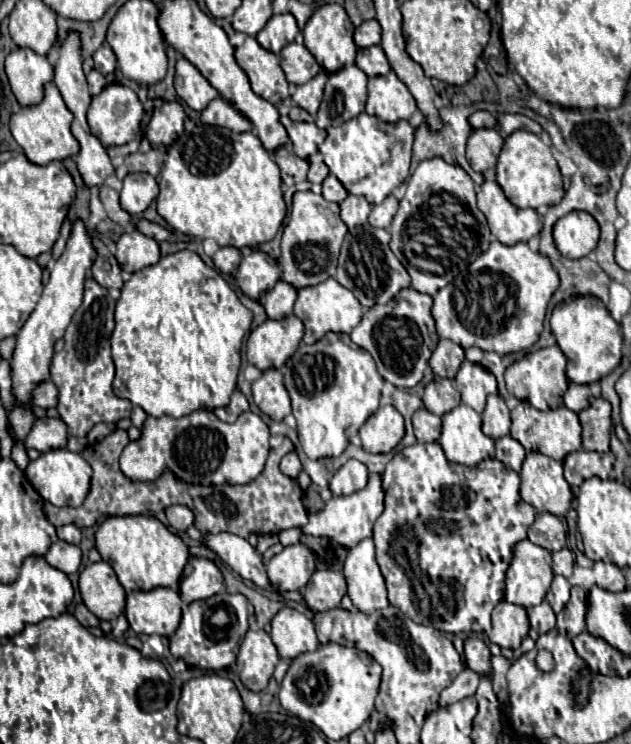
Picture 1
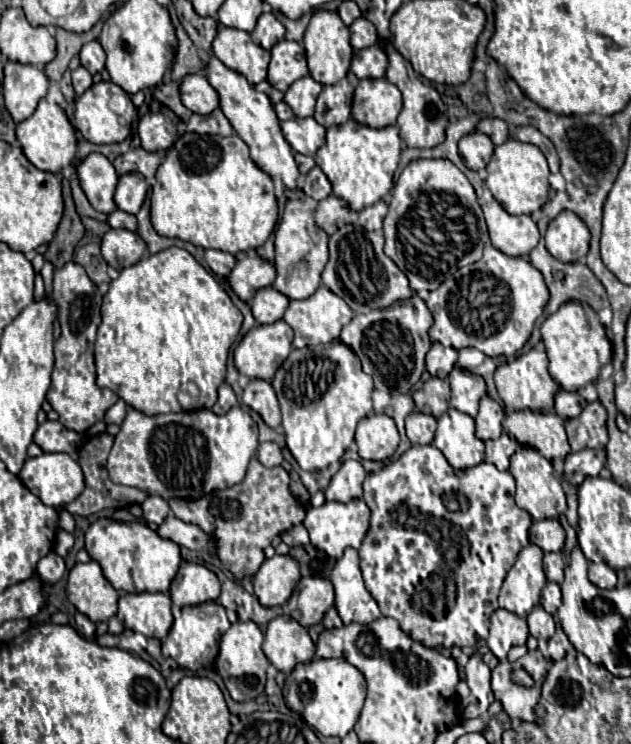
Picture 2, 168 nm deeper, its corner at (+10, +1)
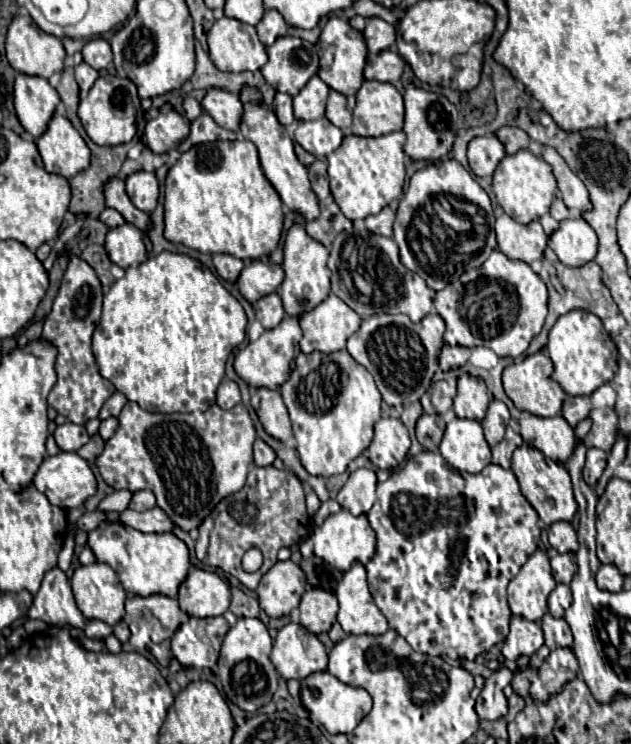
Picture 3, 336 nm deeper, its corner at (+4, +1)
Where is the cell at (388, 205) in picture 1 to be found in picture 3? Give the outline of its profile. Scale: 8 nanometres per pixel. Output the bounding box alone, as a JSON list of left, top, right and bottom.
[366,206,394,236]

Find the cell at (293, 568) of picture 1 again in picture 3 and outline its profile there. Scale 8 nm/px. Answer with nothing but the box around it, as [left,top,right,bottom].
[256,560,306,616]

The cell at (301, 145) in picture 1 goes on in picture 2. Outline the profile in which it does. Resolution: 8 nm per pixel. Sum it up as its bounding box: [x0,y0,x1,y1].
[282,118,326,156]

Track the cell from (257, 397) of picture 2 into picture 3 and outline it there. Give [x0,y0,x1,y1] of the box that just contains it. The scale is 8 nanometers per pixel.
[250,388,292,442]

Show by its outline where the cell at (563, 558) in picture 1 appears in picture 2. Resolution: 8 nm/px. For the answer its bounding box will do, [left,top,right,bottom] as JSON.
[544,552,566,582]

